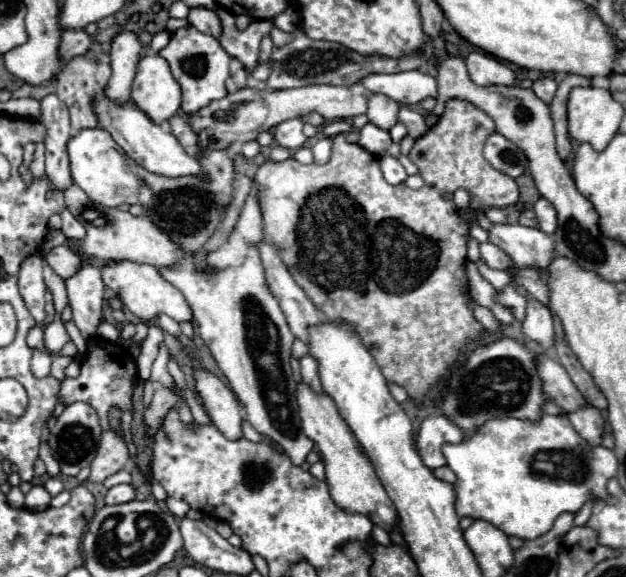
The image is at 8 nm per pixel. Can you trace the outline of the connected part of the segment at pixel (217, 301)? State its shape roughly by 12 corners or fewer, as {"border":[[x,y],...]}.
{"border":[[252,192],[182,290],[244,418],[300,466],[294,336],[254,248]]}

